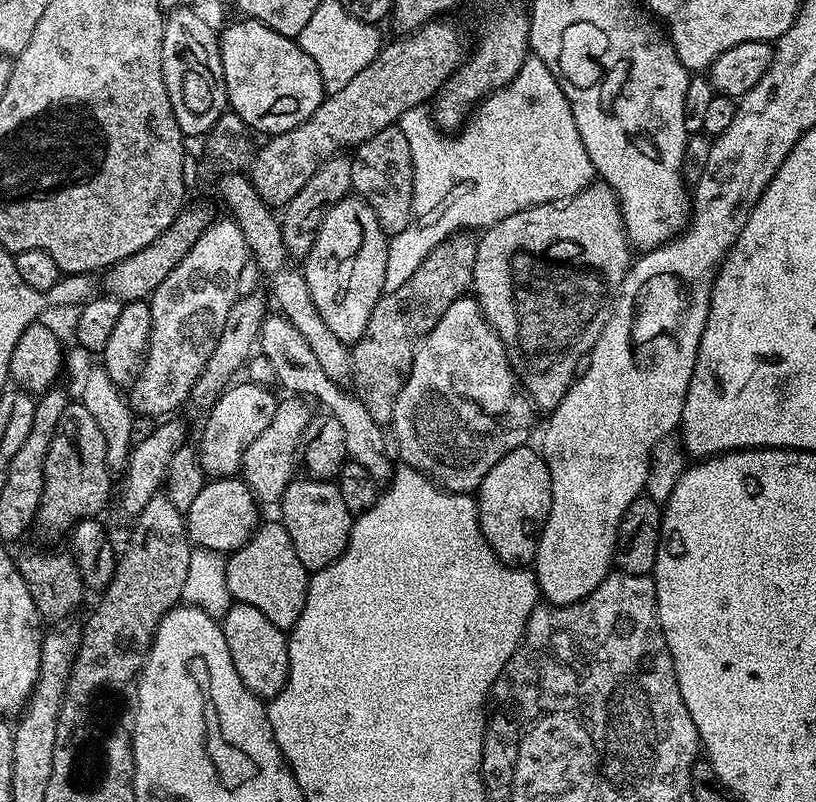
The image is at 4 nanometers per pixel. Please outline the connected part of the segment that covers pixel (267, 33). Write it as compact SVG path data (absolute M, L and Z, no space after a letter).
M240 18L237 24L230 25L225 32L221 31L219 38L228 108L236 112L253 133L265 132L265 137L271 138L294 130L294 126L306 122L306 118L310 118L310 114L314 114L314 110L318 110L324 101L324 83L314 58L310 58L310 54L306 54L306 50L302 50L293 37L278 34L278 30L270 30L270 26L257 20Z

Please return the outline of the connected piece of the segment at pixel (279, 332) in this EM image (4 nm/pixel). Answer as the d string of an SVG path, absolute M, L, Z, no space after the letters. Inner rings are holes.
M281 314L265 315L260 326L258 348L263 356L270 358L270 362L274 366L276 384L288 391L285 393L296 398L305 396L309 401L317 400L324 407L321 409L327 415L338 418L338 423L341 424L346 437L349 460L358 462L360 466L366 466L366 470L370 470L370 474L377 482L387 482L392 479L394 463L392 464L392 456L388 453L390 440L385 429L378 422L374 422L374 418L370 418L370 410L366 410L366 406L362 406L360 399L347 387L340 387L326 376L321 363L314 358L309 343L302 338L302 334L286 317ZM384 432L386 437L384 437Z

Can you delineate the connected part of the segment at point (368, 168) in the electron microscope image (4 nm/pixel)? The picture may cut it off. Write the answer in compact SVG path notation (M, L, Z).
M399 126L378 130L374 138L358 145L351 161L352 192L374 210L384 235L391 238L406 230L412 217L412 159L406 134L402 134Z

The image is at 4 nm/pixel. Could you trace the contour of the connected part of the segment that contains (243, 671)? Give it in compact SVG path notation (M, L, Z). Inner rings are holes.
M239 602L229 604L219 625L226 638L226 646L230 646L230 658L234 658L234 670L238 670L238 678L242 678L246 690L250 690L255 696L261 698L278 695L284 689L284 683L288 677L288 637L285 629L274 626L274 622L270 622L270 618L262 614L262 610Z

